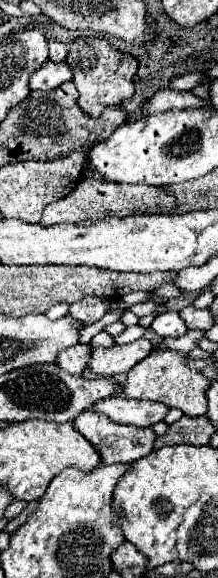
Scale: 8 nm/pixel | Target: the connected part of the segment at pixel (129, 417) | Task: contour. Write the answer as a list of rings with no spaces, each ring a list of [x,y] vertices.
[[[111,396],[105,400],[99,400],[95,404],[95,410],[105,412],[109,418],[121,424],[133,424],[133,426],[153,426],[161,422],[169,406],[161,402],[149,402],[149,400],[133,400],[133,398],[121,398]]]

